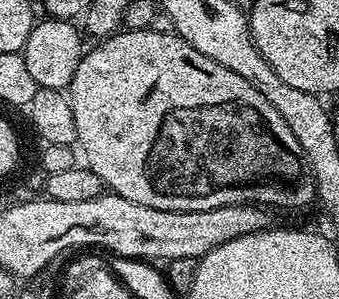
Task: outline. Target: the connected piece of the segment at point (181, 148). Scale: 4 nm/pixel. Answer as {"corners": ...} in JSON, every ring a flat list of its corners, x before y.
{"corners":[[133,28,120,30,113,36,98,41,95,49,84,51,81,62,77,66,77,74,73,74,69,99,73,106,73,122,77,122,78,151,85,159,86,167,101,178,104,189,110,190,121,198,129,198,129,202,137,202,141,206,149,206,157,210,213,210,217,206,230,204,253,204,274,208,307,208,316,203,315,181,307,166,307,159,303,156,301,142,293,138,293,130,289,130,285,118,277,114,273,102,261,94,261,90,254,88,241,74,221,66,221,62,213,62,213,58,205,58,201,50,193,50,189,42,185,42,174,31,154,32,152,28]]}

